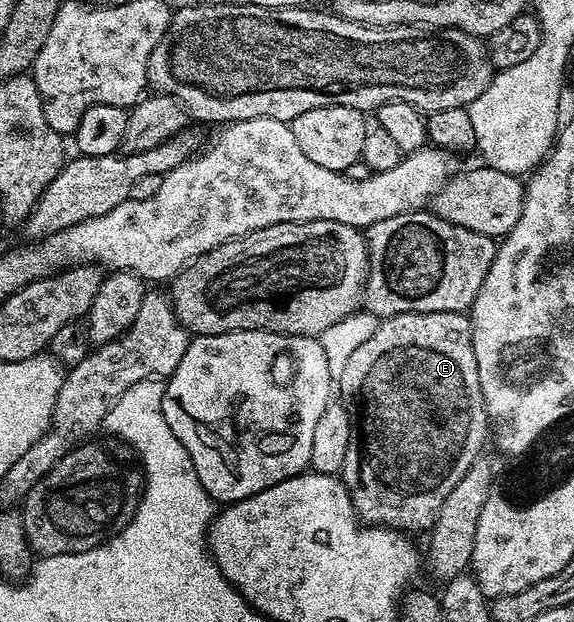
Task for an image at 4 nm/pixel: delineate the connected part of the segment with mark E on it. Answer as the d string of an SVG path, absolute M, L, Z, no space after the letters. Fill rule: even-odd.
M410 312L399 314L393 318L385 318L380 327L365 342L360 342L348 354L344 367L338 370L338 398L343 402L346 412L352 415L350 428L350 448L346 448L346 460L342 471L342 481L352 498L356 516L361 523L370 526L384 526L387 530L413 532L412 530L431 531L436 522L438 512L442 508L442 500L450 496L454 484L466 476L470 464L481 457L484 441L490 438L490 423L484 407L482 384L478 380L478 360L474 360L474 344L472 343L472 323L467 313L461 312Z

